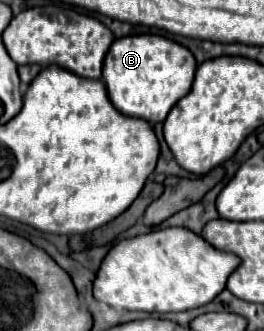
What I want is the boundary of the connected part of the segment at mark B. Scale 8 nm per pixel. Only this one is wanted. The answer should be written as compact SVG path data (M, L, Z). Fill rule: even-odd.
M129 35L115 39L105 55L103 83L117 111L149 123L165 121L171 107L189 93L195 77L195 57L183 45L161 35Z

